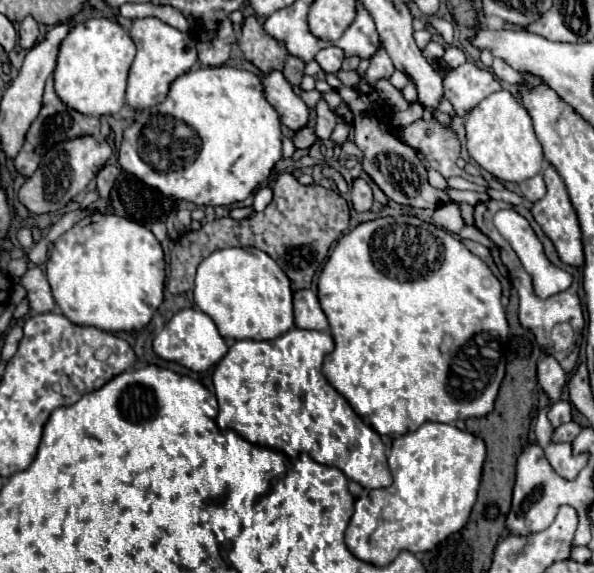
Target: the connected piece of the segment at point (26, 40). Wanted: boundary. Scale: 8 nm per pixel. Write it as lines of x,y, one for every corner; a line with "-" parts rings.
26,17
26,19
20,23
20,31
18,31
22,49
30,49
30,47
36,43
38,33
40,33
40,25
38,25
32,17

